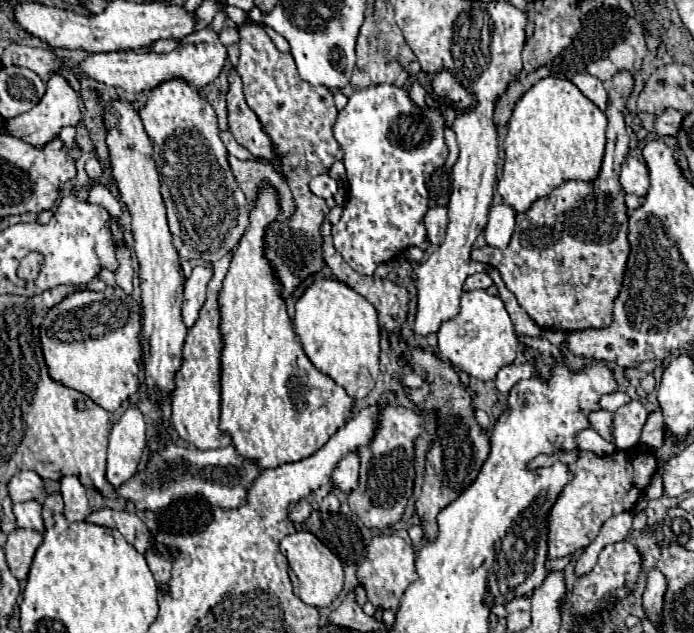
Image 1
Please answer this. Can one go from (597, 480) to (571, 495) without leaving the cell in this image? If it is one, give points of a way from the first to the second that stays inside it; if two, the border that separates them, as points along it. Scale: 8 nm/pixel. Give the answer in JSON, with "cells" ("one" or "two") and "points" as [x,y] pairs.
{"cells":"one","points":[[581,483]]}

